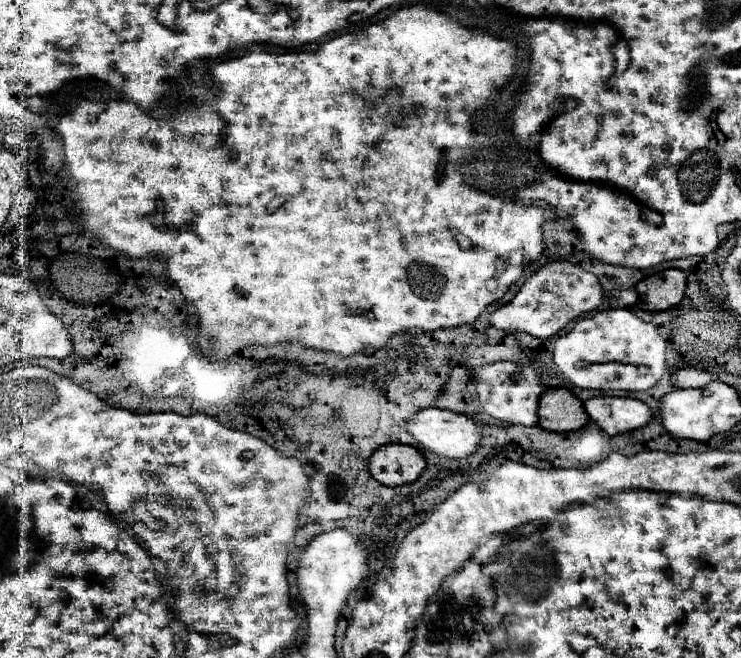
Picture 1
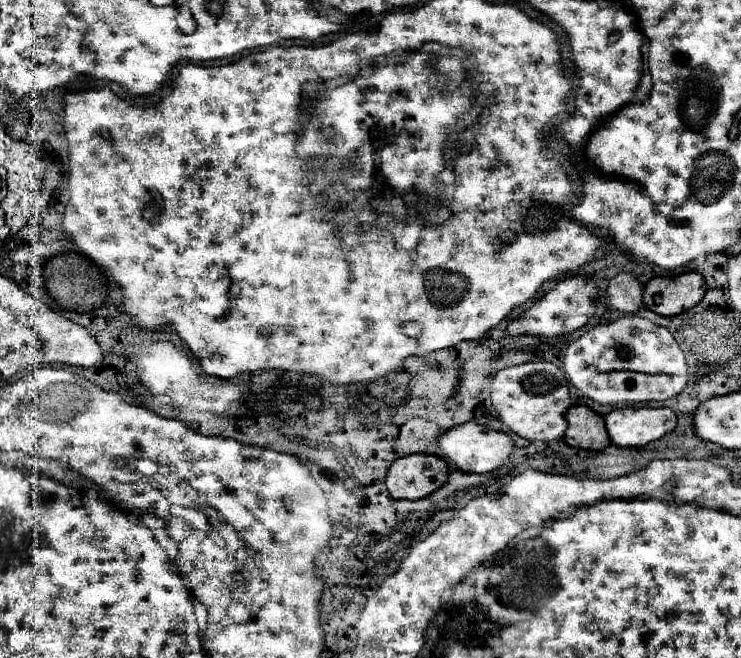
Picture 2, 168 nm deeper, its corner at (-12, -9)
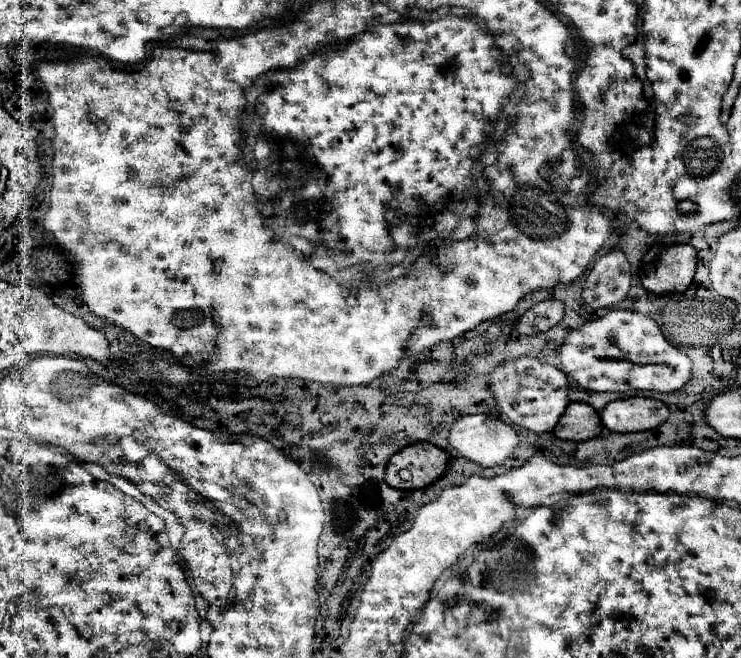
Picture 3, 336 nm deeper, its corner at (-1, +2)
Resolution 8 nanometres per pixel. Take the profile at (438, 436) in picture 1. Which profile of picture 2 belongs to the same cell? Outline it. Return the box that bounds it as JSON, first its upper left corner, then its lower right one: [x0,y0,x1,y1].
[438,421,514,473]

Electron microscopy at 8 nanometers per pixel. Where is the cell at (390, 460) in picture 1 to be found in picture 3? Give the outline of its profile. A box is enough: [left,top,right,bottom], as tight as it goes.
[385,442,449,490]

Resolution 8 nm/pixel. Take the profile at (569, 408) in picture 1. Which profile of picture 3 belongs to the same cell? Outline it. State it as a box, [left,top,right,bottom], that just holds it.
[553,402,603,442]

